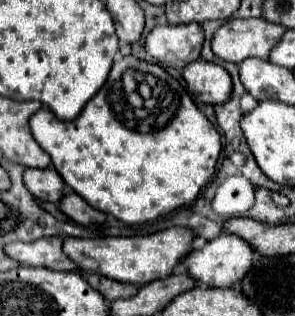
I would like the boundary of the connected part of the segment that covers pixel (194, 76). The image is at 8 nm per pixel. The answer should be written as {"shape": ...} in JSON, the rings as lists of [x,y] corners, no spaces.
{"shape":[[[196,60],[188,64],[184,68],[184,80],[192,98],[202,104],[224,104],[232,94],[230,74],[214,62]]]}

